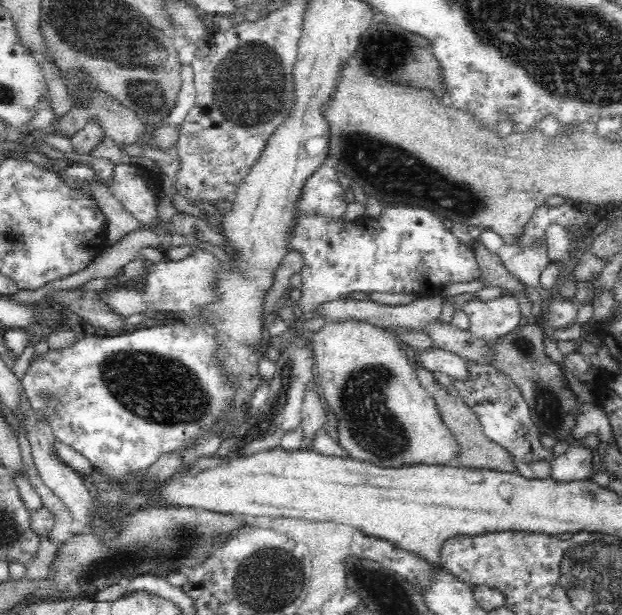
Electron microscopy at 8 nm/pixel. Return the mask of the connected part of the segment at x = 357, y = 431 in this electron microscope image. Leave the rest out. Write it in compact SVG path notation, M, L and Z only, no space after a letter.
M343 320L343 321L329 321L319 329L319 331L311 334L309 337L309 346L311 349L311 356L313 359L313 379L318 385L318 390L321 390L325 402L333 408L337 420L339 420L339 440L340 445L349 452L351 458L371 462L375 466L383 466L383 468L401 468L404 466L413 465L447 465L449 461L453 461L455 454L459 452L458 442L455 437L451 435L451 431L443 424L442 418L439 416L439 411L435 407L433 398L427 396L427 391L421 387L417 375L415 375L414 366L409 365L409 360L402 352L402 343L398 340L396 333L379 328L373 324L359 320Z

